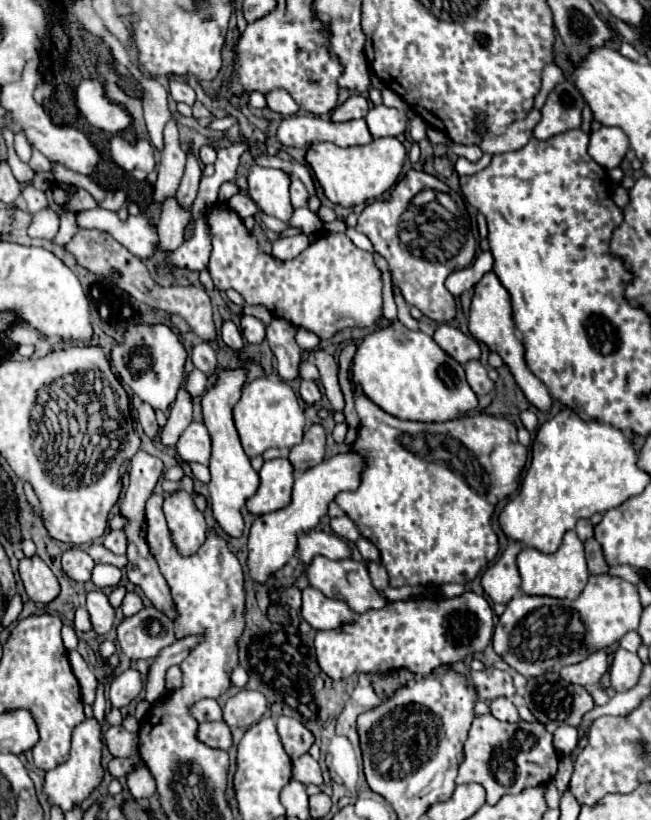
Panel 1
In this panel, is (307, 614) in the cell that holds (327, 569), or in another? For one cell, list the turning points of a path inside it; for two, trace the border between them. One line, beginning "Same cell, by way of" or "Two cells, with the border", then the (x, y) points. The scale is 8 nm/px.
Two cells, with the border (309, 585), (312, 588), (316, 588), (316, 590), (320, 590), (328, 598), (344, 600), (357, 615)

